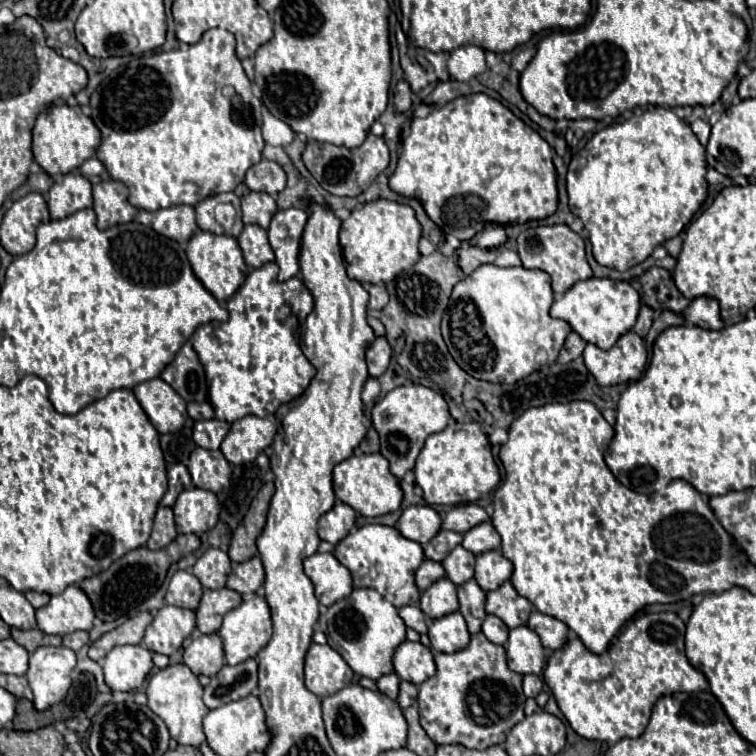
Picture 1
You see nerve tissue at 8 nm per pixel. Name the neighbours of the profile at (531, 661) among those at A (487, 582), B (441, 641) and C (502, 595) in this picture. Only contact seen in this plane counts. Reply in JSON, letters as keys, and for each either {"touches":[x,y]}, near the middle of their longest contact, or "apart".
{"A":"apart","B":"apart","C":{"touches":[518,626]}}

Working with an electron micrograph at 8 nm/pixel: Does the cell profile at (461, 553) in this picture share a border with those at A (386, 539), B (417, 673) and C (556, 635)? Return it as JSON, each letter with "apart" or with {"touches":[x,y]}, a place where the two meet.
{"A":"apart","B":"apart","C":"apart"}

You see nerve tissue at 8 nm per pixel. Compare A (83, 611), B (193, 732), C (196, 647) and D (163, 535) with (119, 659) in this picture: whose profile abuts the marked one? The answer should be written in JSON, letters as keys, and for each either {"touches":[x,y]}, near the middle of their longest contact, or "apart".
{"A":"apart","B":{"touches":[148,677]},"C":"apart","D":"apart"}

